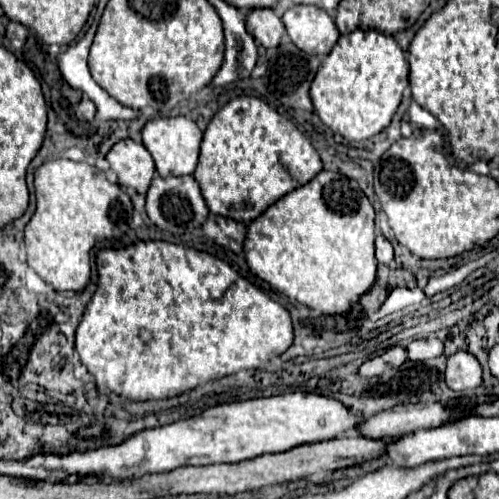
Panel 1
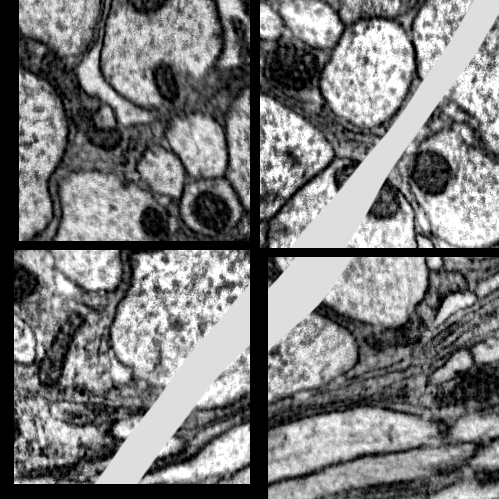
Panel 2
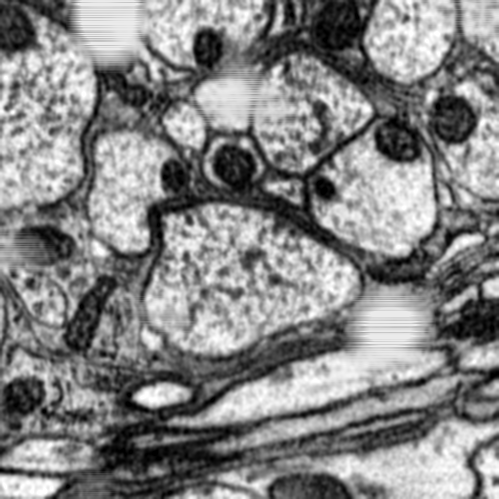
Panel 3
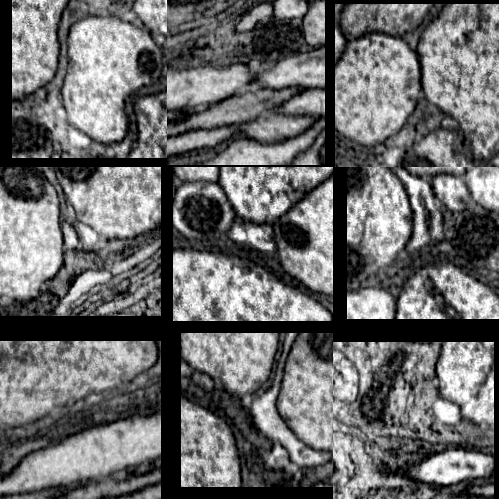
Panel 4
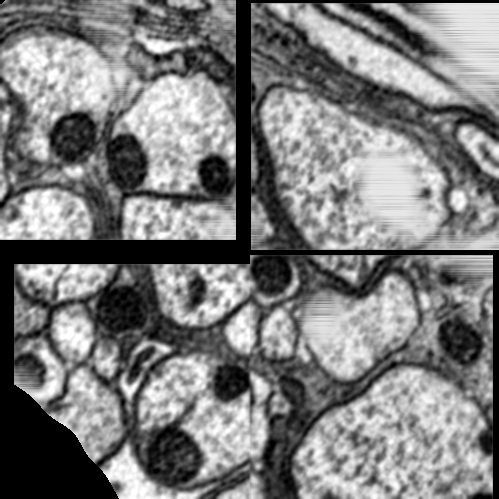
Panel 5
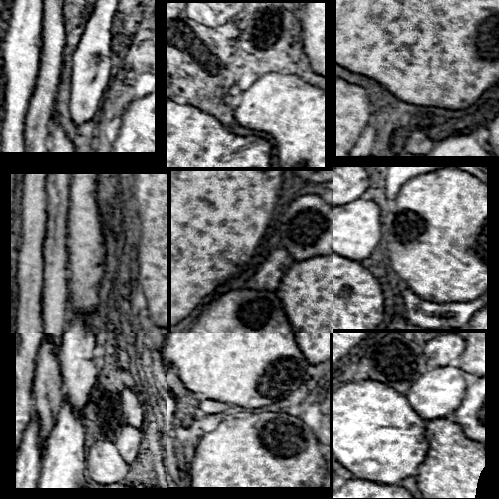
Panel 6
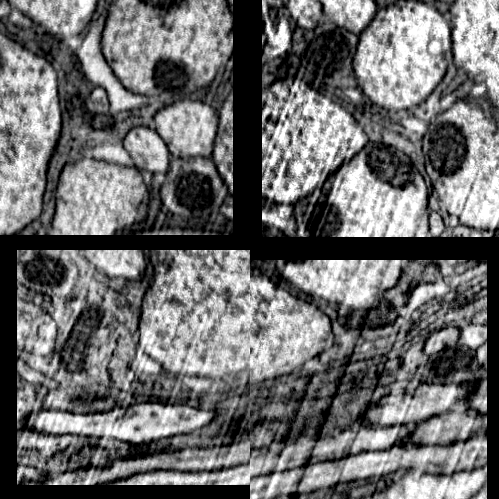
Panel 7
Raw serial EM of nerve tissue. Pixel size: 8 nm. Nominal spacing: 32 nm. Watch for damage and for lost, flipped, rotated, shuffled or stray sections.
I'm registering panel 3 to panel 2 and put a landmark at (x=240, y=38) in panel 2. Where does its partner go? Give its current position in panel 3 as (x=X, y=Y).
(x=285, y=8)

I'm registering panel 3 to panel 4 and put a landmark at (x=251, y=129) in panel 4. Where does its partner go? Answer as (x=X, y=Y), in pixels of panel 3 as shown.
(x=459, y=408)

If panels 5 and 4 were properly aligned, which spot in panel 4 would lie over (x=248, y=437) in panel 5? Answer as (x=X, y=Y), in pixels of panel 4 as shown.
(x=298, y=406)

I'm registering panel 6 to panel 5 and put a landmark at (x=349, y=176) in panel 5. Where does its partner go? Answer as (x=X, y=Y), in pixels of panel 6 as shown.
(x=192, y=210)

